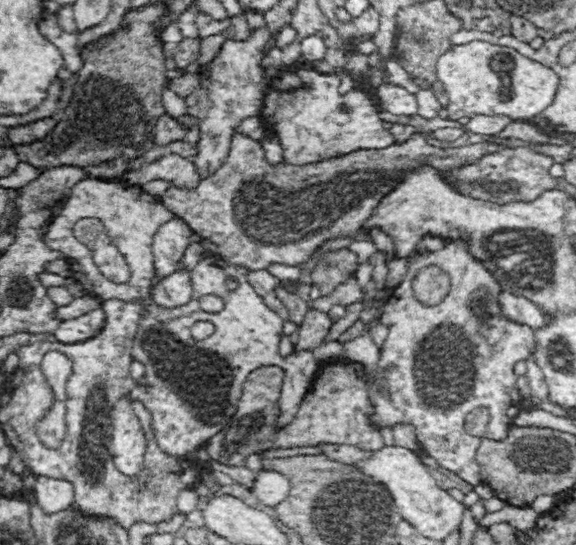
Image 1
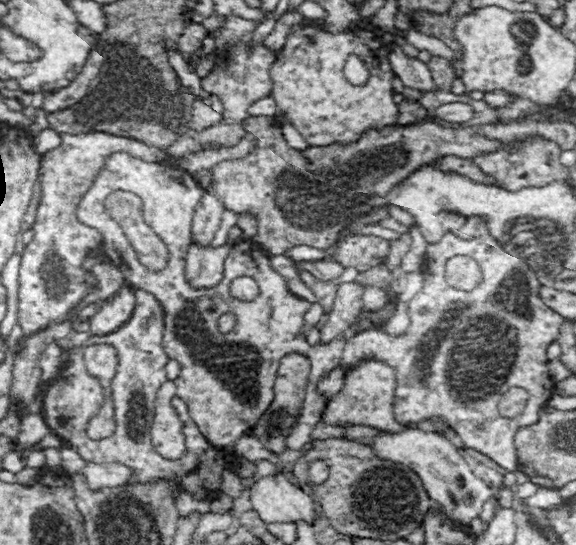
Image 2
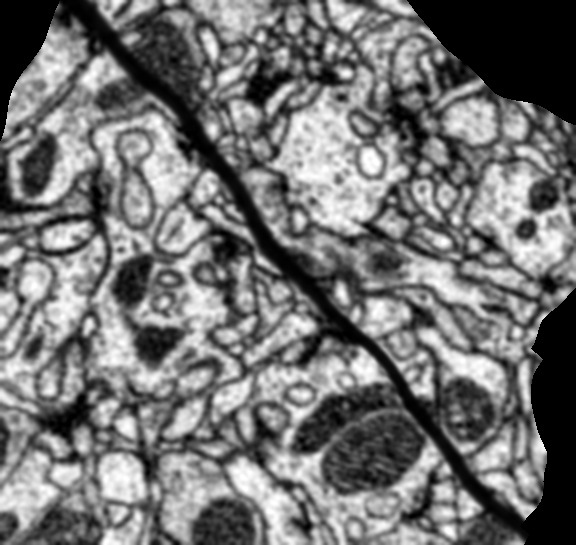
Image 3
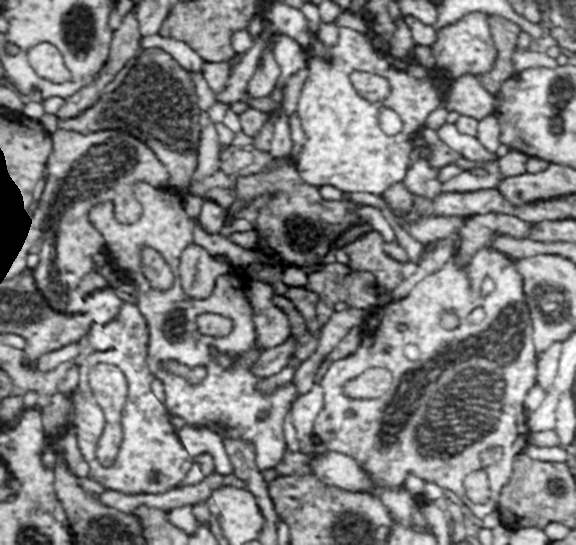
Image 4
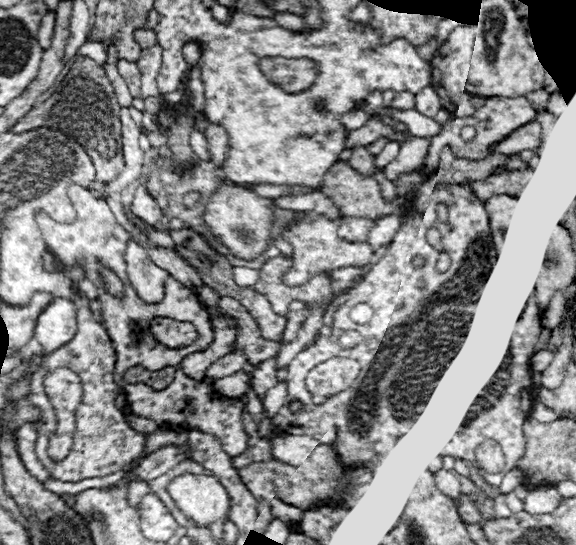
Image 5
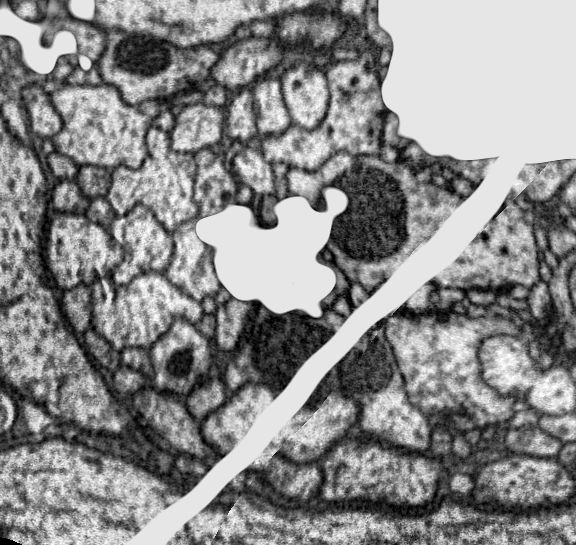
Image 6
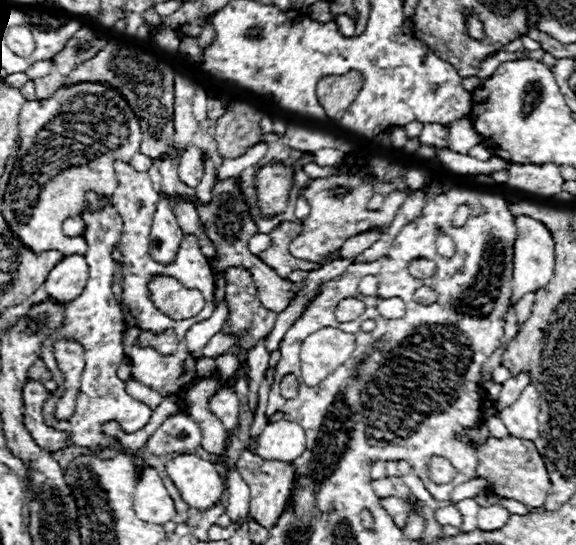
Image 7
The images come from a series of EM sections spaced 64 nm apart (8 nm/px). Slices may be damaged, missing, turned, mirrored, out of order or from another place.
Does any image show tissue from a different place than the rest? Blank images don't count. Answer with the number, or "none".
6

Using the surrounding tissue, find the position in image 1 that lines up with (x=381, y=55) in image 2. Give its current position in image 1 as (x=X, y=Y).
(x=371, y=92)

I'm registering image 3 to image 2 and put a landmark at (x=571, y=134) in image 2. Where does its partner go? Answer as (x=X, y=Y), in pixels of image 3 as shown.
(x=533, y=311)

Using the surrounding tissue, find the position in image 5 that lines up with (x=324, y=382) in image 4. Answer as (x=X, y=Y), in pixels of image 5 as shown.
(x=291, y=375)

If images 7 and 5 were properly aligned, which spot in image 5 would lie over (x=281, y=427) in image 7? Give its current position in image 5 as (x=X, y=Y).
(x=288, y=440)

